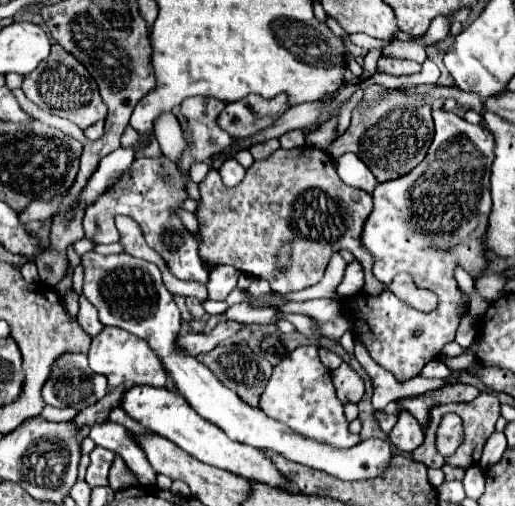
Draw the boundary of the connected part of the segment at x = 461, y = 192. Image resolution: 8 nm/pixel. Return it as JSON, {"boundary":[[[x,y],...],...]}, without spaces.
{"boundary":[[[434,109],[432,115],[436,133],[428,149],[426,161],[422,161],[422,165],[412,169],[406,177],[398,177],[398,181],[386,181],[376,185],[372,193],[374,209],[364,225],[362,243],[374,255],[374,277],[378,281],[390,285],[396,273],[406,271],[412,275],[416,287],[430,289],[438,295],[438,307],[430,313],[422,313],[402,303],[390,289],[386,289],[378,297],[366,297],[366,293],[360,291],[358,297],[362,297],[362,305],[344,305],[342,319],[318,323],[322,337],[328,339],[340,339],[342,333],[350,329],[358,339],[362,339],[374,361],[378,361],[378,365],[382,365],[384,369],[392,371],[398,381],[416,377],[426,361],[430,361],[436,353],[440,353],[446,343],[454,341],[454,333],[462,317],[462,291],[458,289],[454,279],[454,265],[462,265],[470,275],[476,275],[478,271],[484,269],[484,253],[480,237],[486,231],[486,221],[492,209],[488,177],[490,165],[494,161],[496,147],[494,135],[480,125],[470,125],[452,111]]]}

